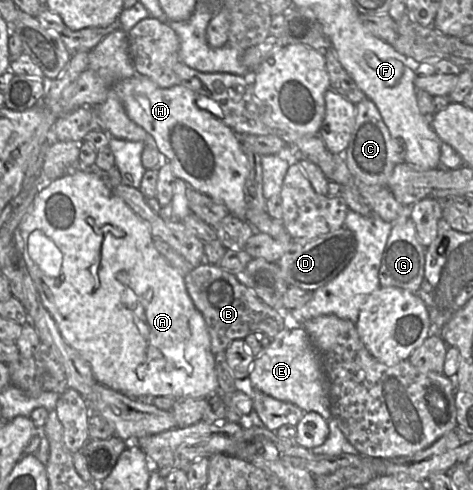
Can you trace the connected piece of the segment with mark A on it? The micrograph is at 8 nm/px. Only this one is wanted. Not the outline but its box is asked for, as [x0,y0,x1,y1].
[19,168,218,399]

